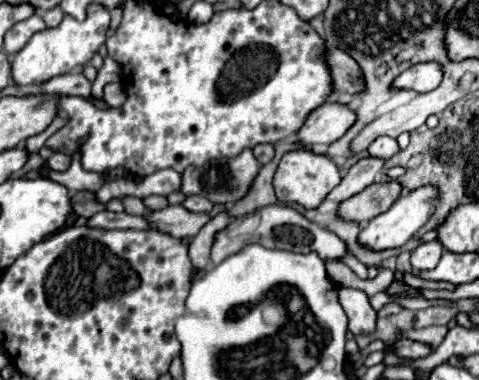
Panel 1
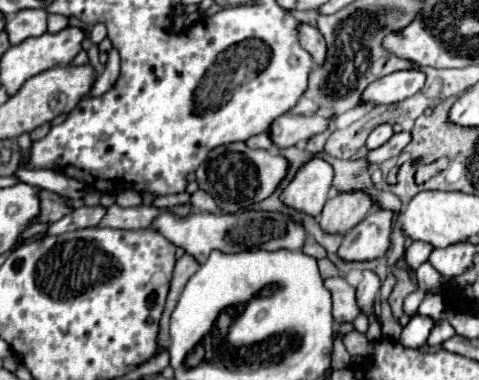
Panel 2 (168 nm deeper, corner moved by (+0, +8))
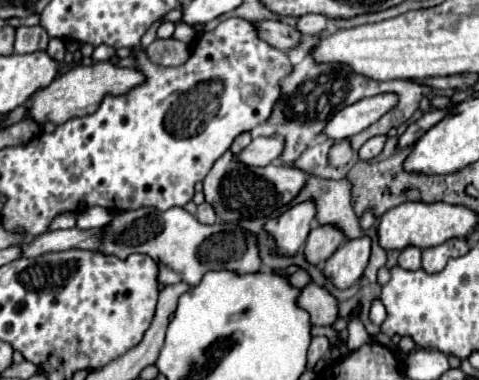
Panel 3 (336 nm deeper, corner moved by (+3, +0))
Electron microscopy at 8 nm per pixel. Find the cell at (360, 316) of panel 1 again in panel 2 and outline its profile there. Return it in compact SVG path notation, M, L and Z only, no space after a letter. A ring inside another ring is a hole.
M334 276L324 280L326 288L332 294L332 316L338 324L342 322L354 322L358 314L362 314L358 300L356 300L356 288L352 288L344 278Z

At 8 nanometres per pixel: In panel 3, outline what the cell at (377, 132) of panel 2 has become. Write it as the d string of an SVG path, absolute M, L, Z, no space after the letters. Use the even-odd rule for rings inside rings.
M373 136L373 138L369 138L369 140L361 146L361 150L359 150L359 158L361 158L361 160L373 160L373 158L383 150L385 140L387 140L387 136Z

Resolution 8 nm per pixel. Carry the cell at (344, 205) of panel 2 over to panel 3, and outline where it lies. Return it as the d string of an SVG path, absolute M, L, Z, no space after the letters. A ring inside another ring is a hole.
M315 226L309 232L305 248L303 248L305 260L313 266L323 264L337 250L337 246L343 240L345 240L345 236L335 226Z

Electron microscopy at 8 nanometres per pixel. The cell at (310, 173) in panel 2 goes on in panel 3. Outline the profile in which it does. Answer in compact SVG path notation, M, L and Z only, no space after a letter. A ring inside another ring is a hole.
M303 202L283 212L279 218L267 220L263 228L275 240L277 254L295 256L307 240L313 218L315 218L315 204Z

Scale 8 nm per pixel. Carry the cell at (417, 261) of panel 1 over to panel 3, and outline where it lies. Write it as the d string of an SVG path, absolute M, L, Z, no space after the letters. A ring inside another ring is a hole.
M409 246L399 254L399 266L405 270L419 270L421 268L421 250Z

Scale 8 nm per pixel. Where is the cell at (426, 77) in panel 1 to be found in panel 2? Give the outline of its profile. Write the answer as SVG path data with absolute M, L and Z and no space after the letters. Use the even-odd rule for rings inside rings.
M400 70L390 76L378 78L372 82L364 94L364 102L376 102L376 104L396 104L416 92L420 92L426 84L426 74L422 70Z

